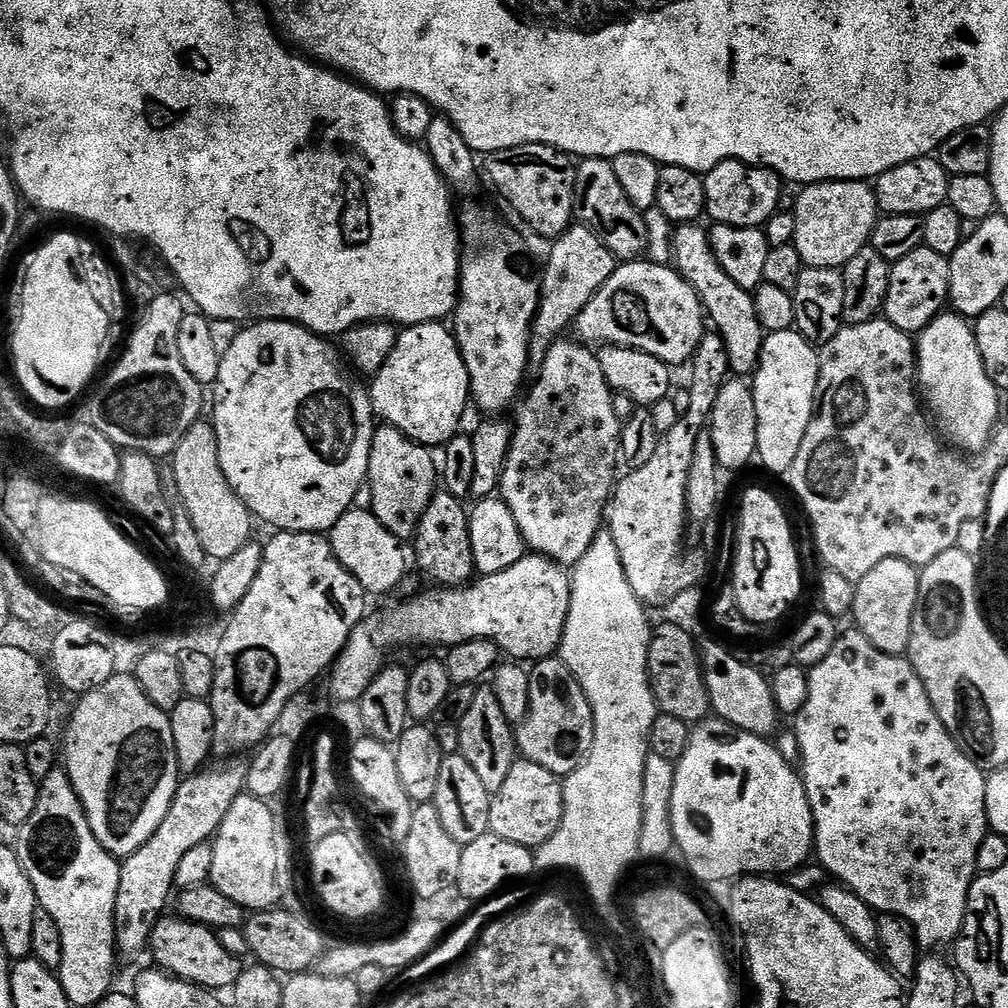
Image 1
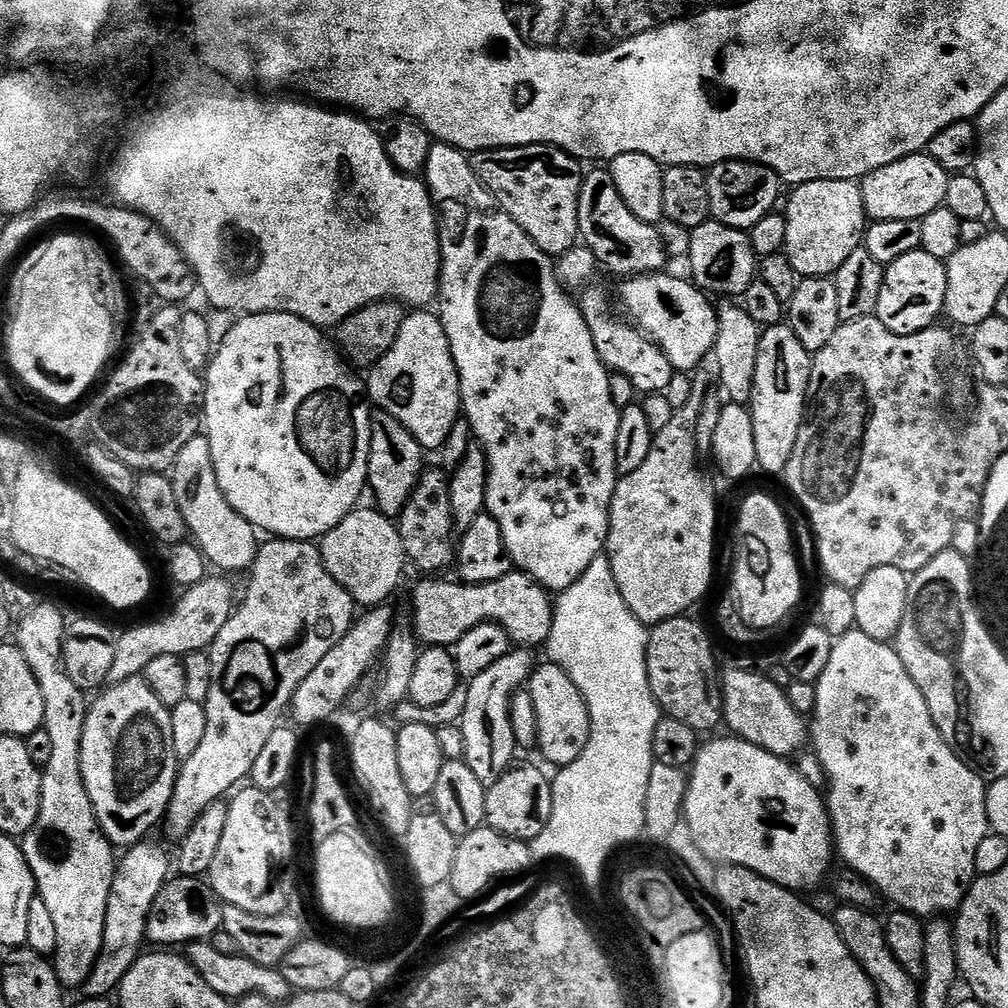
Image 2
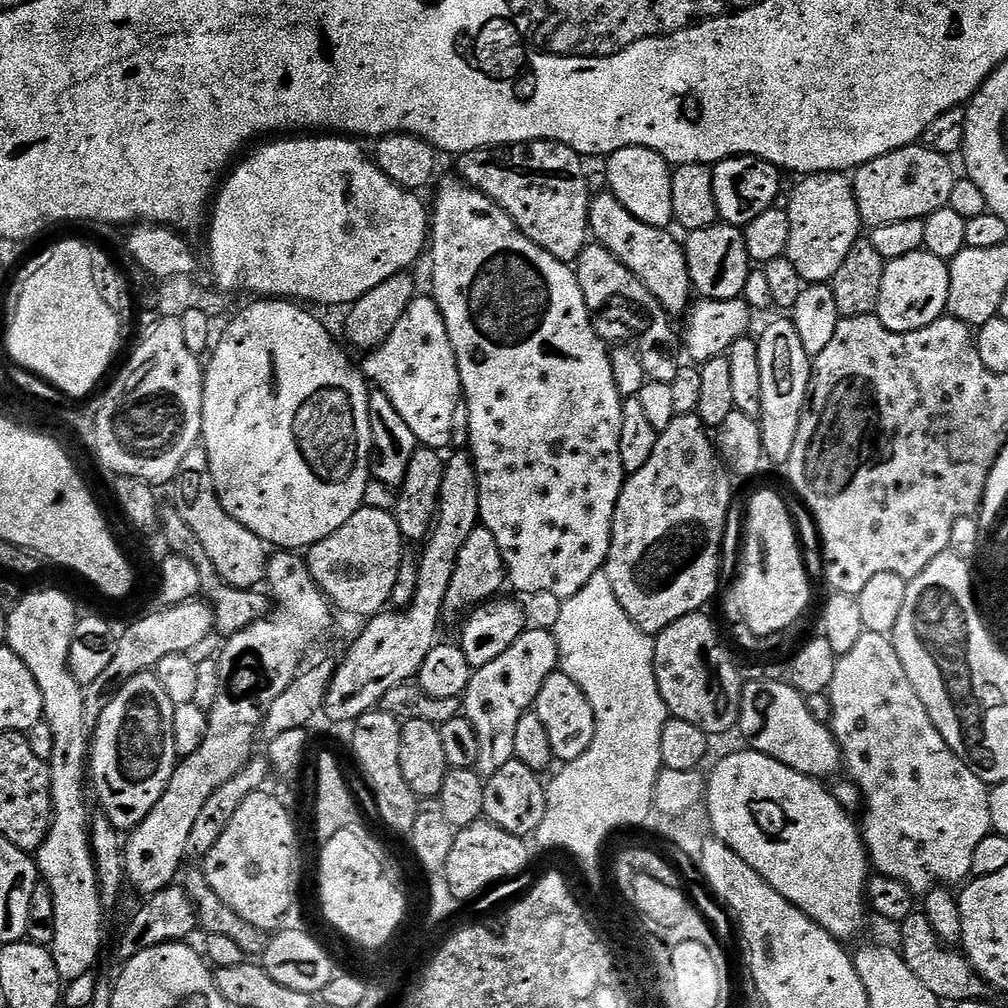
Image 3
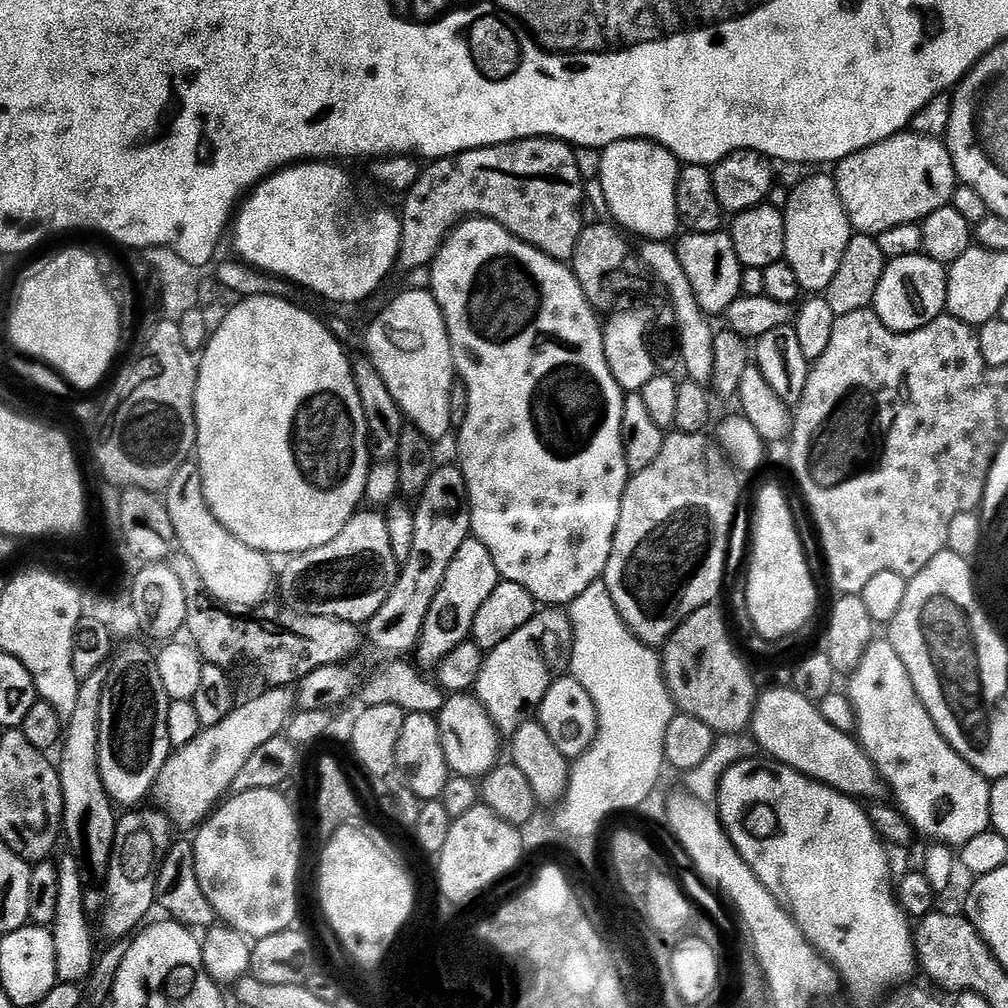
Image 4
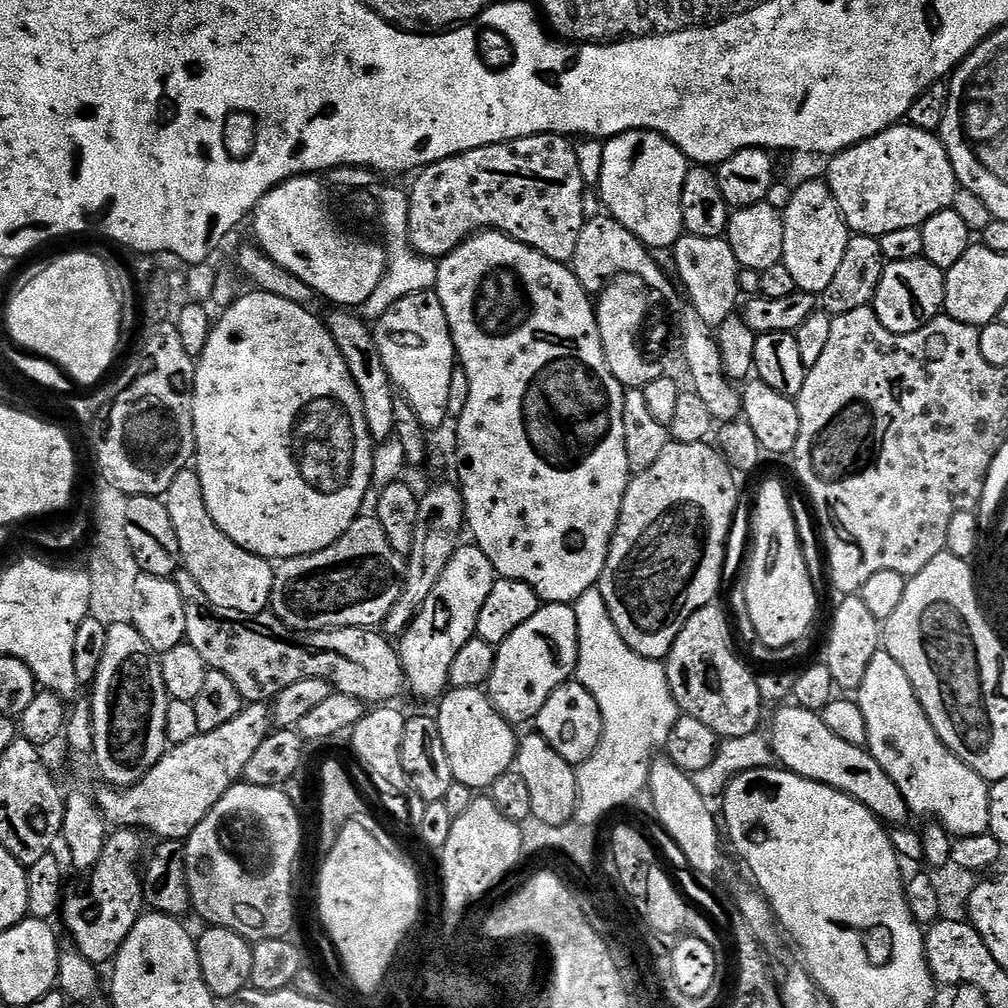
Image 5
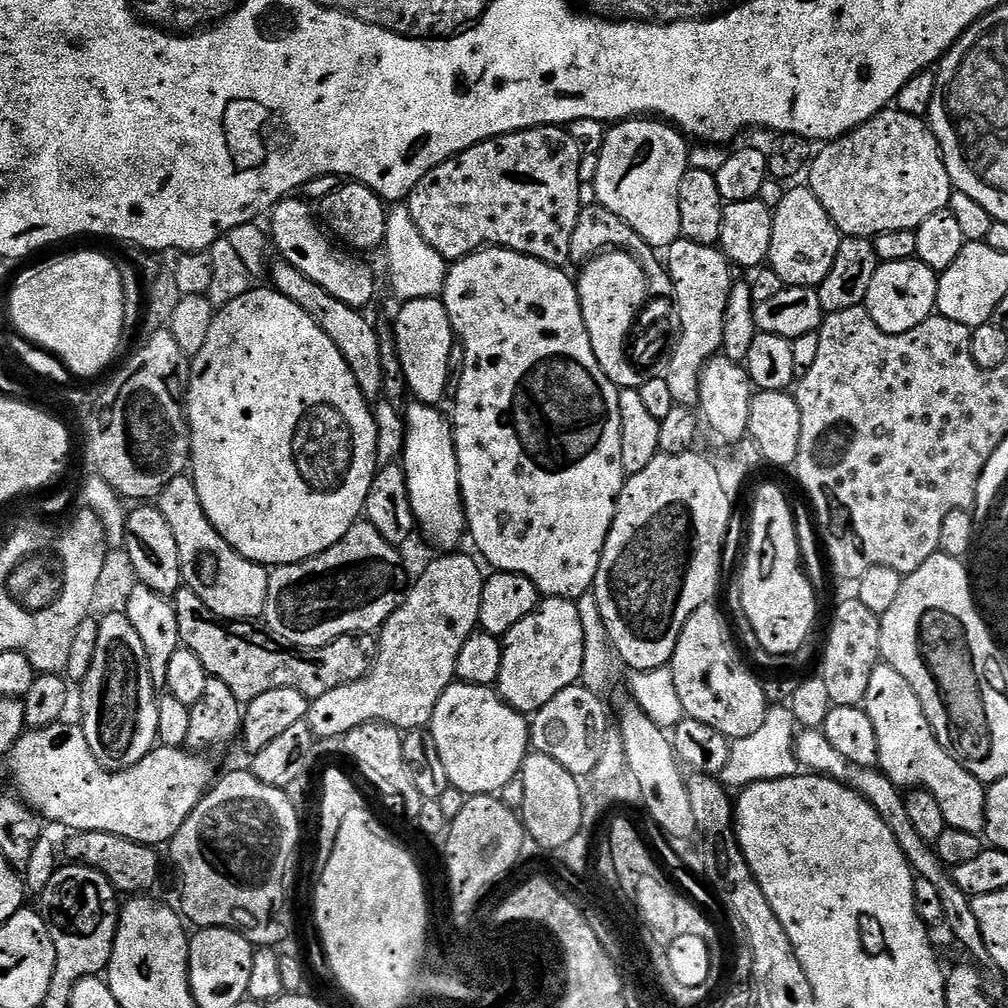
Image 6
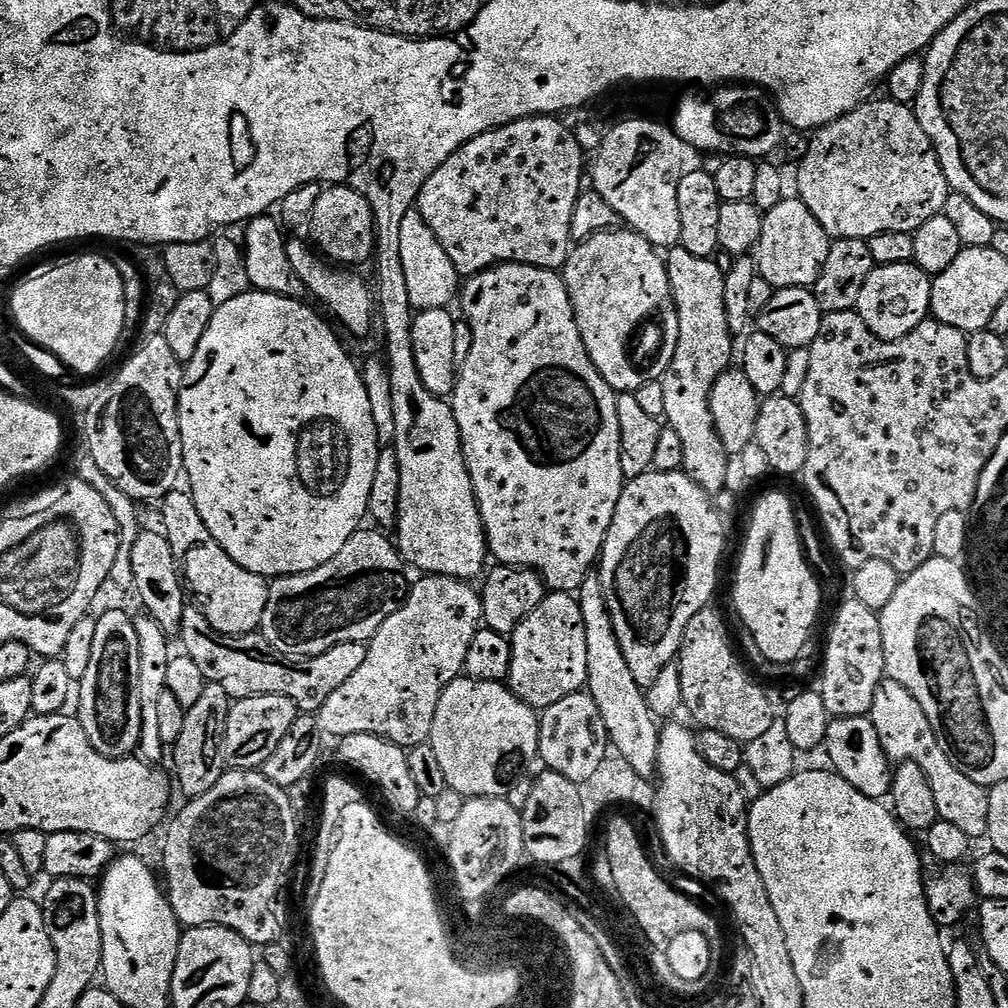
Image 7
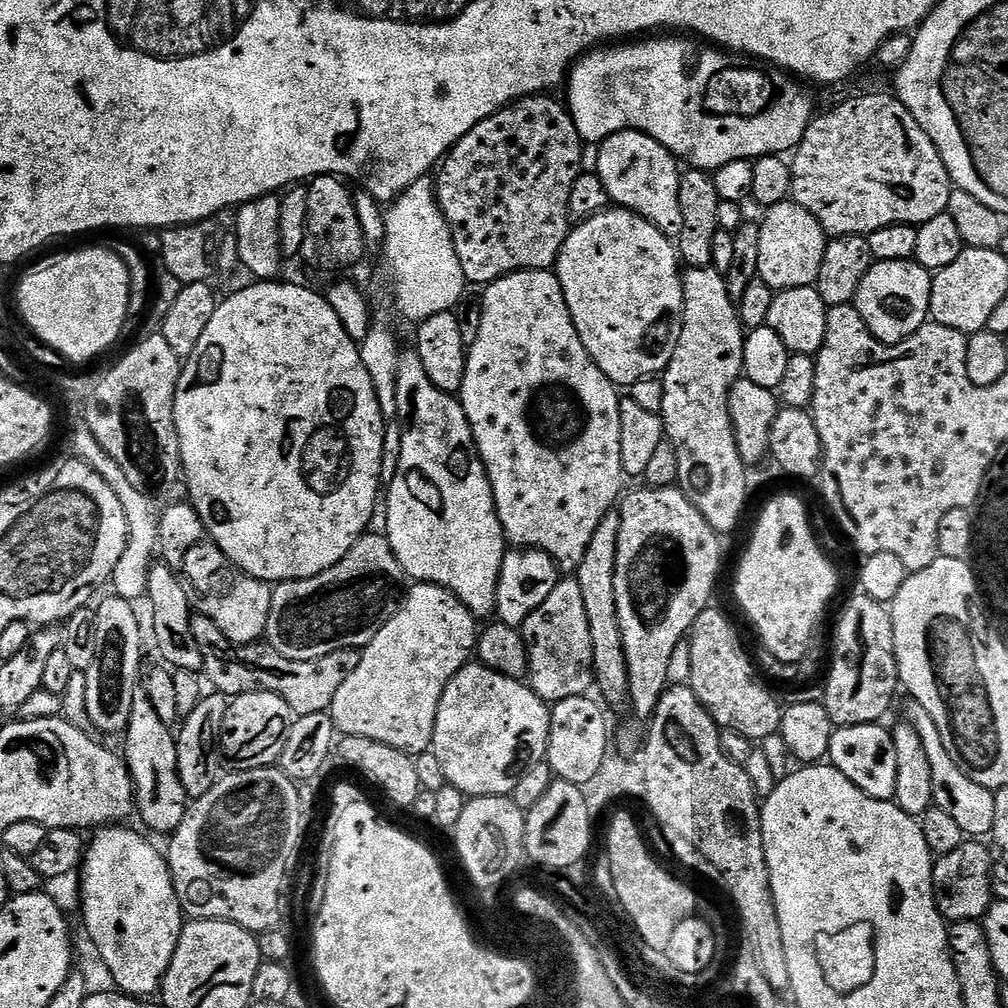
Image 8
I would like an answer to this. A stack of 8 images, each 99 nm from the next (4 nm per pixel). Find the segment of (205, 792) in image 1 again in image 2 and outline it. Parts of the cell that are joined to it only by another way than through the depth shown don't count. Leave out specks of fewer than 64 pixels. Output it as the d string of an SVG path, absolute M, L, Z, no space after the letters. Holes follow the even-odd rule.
M139 843L133 845L119 863L115 882L112 883L110 902L107 904L107 922L104 931L104 950L89 973L86 981L87 995L92 998L107 997L121 985L125 975L139 959L142 944L147 941L150 917L159 903L171 877L170 862L160 848L148 848Z

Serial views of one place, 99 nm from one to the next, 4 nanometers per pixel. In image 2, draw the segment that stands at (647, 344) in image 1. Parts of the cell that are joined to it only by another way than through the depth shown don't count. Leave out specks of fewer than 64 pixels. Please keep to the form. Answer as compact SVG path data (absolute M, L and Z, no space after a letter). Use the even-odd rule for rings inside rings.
M645 274L633 276L623 281L624 289L620 292L620 300L628 311L627 319L653 344L664 351L668 361L677 373L692 374L704 359L713 355L716 340L720 337L720 317L717 305L711 304L709 297L691 279L679 280L676 276L665 274Z

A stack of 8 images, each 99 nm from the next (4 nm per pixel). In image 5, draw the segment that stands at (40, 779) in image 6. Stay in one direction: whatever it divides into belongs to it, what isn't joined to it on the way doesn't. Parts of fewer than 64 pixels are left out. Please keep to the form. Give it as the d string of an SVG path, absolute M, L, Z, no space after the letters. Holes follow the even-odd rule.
M252 702L245 707L226 726L218 730L202 732L199 736L190 738L190 742L182 742L169 747L164 757L157 762L136 784L130 784L126 788L104 786L99 793L95 793L94 799L100 806L100 813L109 825L116 828L134 828L145 833L158 836L161 841L176 840L187 841L188 835L214 810L218 798L226 794L226 790L233 788L243 777L246 770L246 762L258 751L258 746L267 738L270 731L270 708L264 702Z

